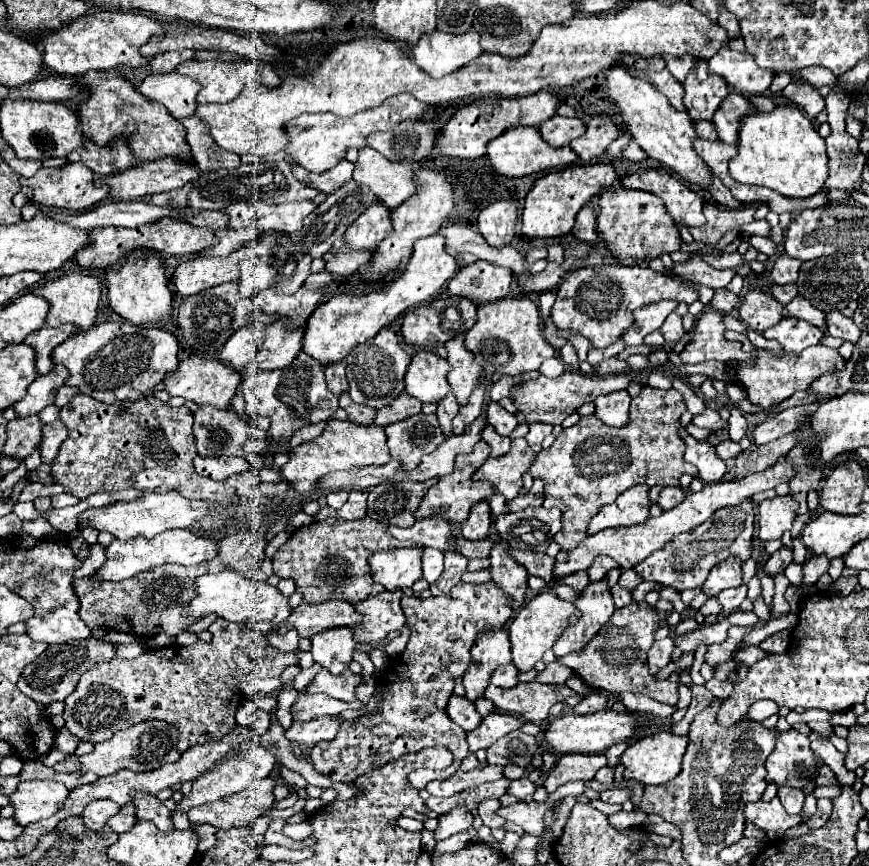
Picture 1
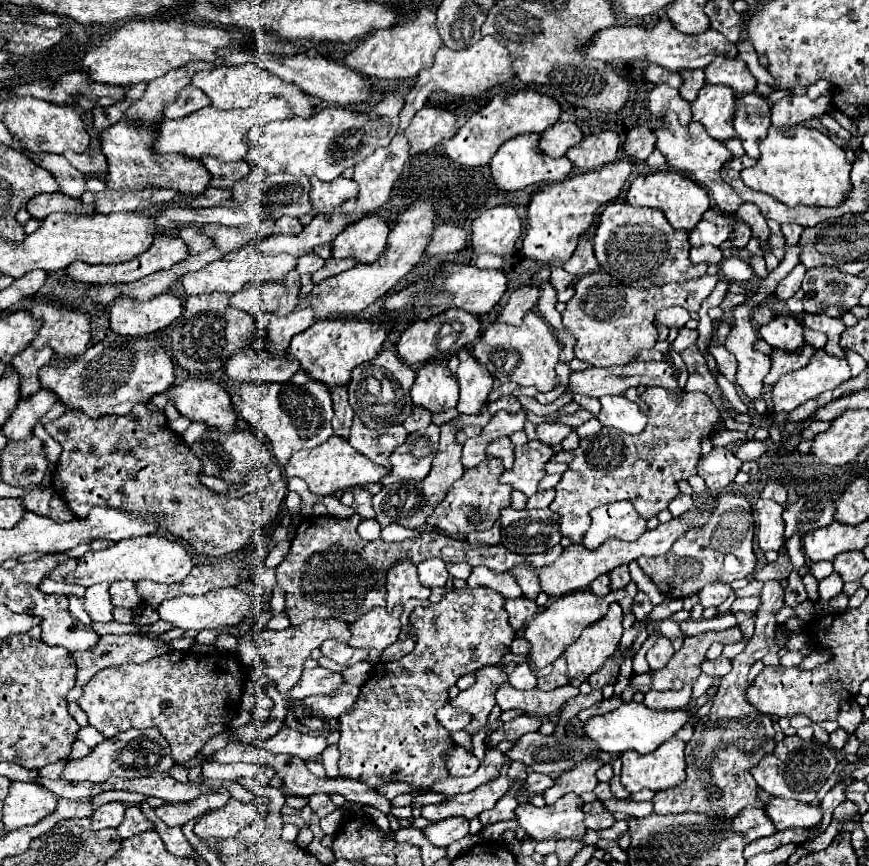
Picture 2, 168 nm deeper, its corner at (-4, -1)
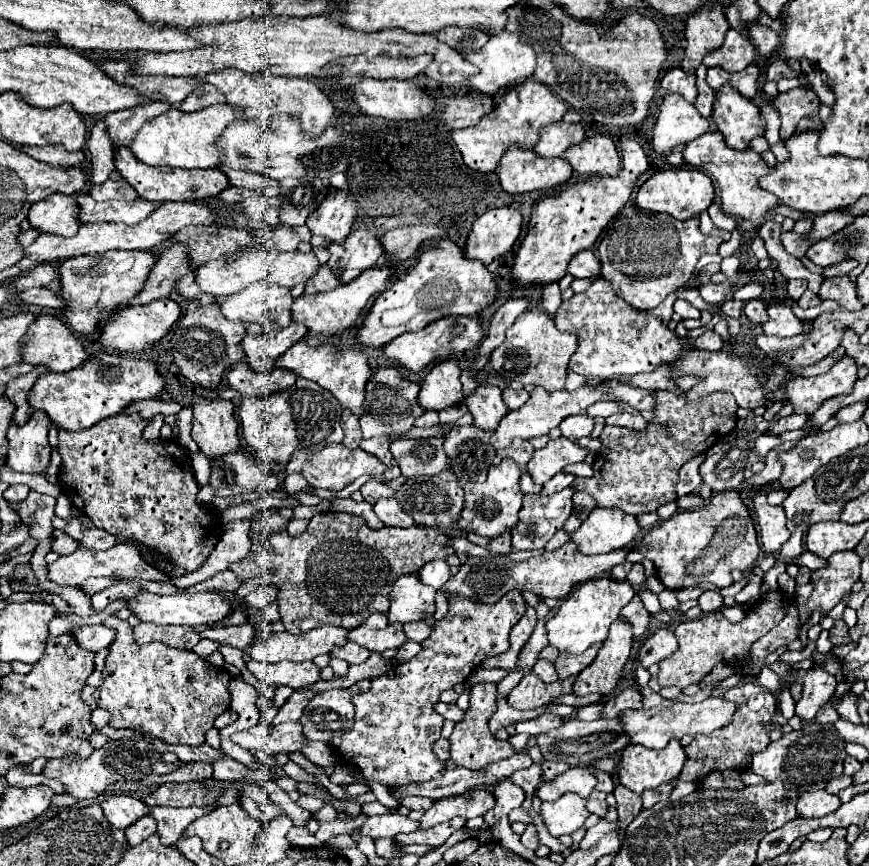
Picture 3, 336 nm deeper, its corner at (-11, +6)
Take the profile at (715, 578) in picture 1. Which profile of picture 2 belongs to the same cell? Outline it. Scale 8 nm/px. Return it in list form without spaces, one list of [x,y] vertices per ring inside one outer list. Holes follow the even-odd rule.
[[[712,582],[712,584],[706,584],[702,588],[702,592],[698,594],[700,596],[700,604],[706,608],[706,606],[718,606],[722,604],[732,592],[732,586],[730,584],[724,584],[724,582]]]

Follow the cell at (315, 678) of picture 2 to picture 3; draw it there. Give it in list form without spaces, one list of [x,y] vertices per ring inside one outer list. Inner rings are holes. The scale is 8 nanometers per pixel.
[[[247,661],[247,669],[265,685],[287,685],[291,689],[301,689],[319,681],[319,667],[313,661],[281,661],[275,665]]]

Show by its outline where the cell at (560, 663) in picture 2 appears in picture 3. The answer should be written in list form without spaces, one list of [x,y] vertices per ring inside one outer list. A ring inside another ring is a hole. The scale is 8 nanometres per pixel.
[[[601,643],[597,645],[591,645],[585,653],[581,655],[569,655],[569,653],[561,653],[555,661],[555,669],[559,673],[559,679],[563,677],[569,677],[569,675],[577,675],[581,673],[595,657],[597,657],[597,651],[601,649]]]

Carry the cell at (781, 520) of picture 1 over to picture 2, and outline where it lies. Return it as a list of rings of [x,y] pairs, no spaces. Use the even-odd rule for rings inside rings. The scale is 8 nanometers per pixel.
[[[758,500],[756,514],[758,514],[758,544],[766,550],[780,550],[784,546],[784,520],[782,520],[784,506],[774,500]]]

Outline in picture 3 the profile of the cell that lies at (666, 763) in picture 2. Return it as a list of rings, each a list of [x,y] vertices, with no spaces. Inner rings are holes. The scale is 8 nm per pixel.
[[[669,741],[669,745],[665,749],[659,749],[659,751],[647,749],[643,745],[627,745],[623,749],[623,755],[621,755],[621,763],[619,763],[619,769],[617,769],[617,779],[629,791],[641,795],[645,789],[655,789],[661,783],[677,779],[685,761],[687,761],[687,755],[685,755],[679,741]]]

